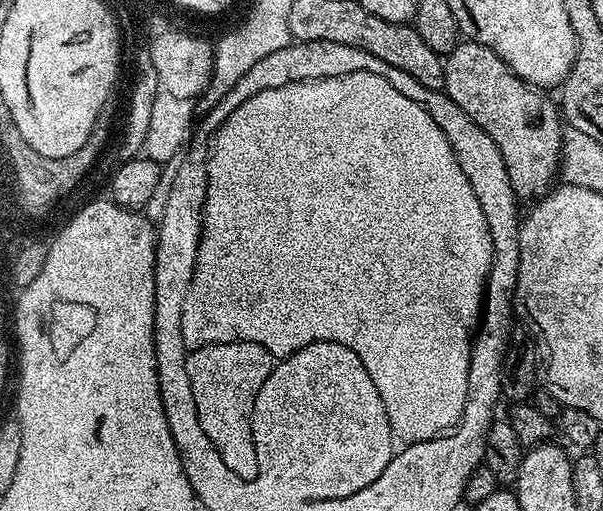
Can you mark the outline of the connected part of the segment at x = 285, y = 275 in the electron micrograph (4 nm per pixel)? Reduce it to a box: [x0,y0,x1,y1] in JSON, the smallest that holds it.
[183,71,493,445]

